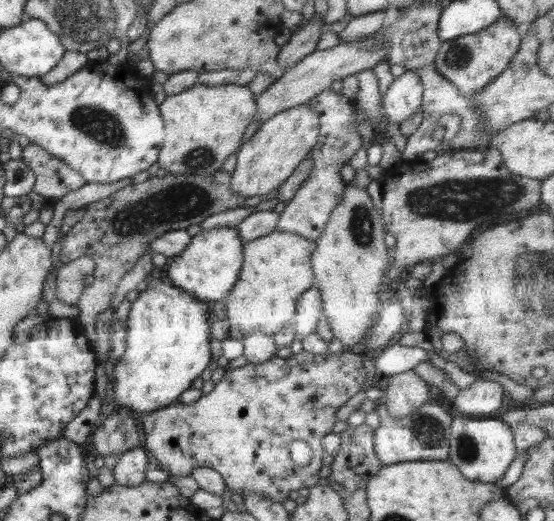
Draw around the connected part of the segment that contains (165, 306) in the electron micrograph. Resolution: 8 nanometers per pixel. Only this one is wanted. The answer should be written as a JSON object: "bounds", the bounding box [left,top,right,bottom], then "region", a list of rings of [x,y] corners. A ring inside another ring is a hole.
{"bounds":[109,280,213,415],"region":[[[147,280],[138,297],[131,302],[124,326],[127,332],[124,355],[110,363],[109,367],[109,372],[114,373],[114,379],[110,379],[109,382],[109,389],[117,406],[124,407],[126,412],[136,411],[145,415],[173,404],[179,395],[190,388],[192,381],[198,379],[198,376],[209,367],[213,358],[210,352],[210,324],[207,301],[195,298],[168,280]]]}

